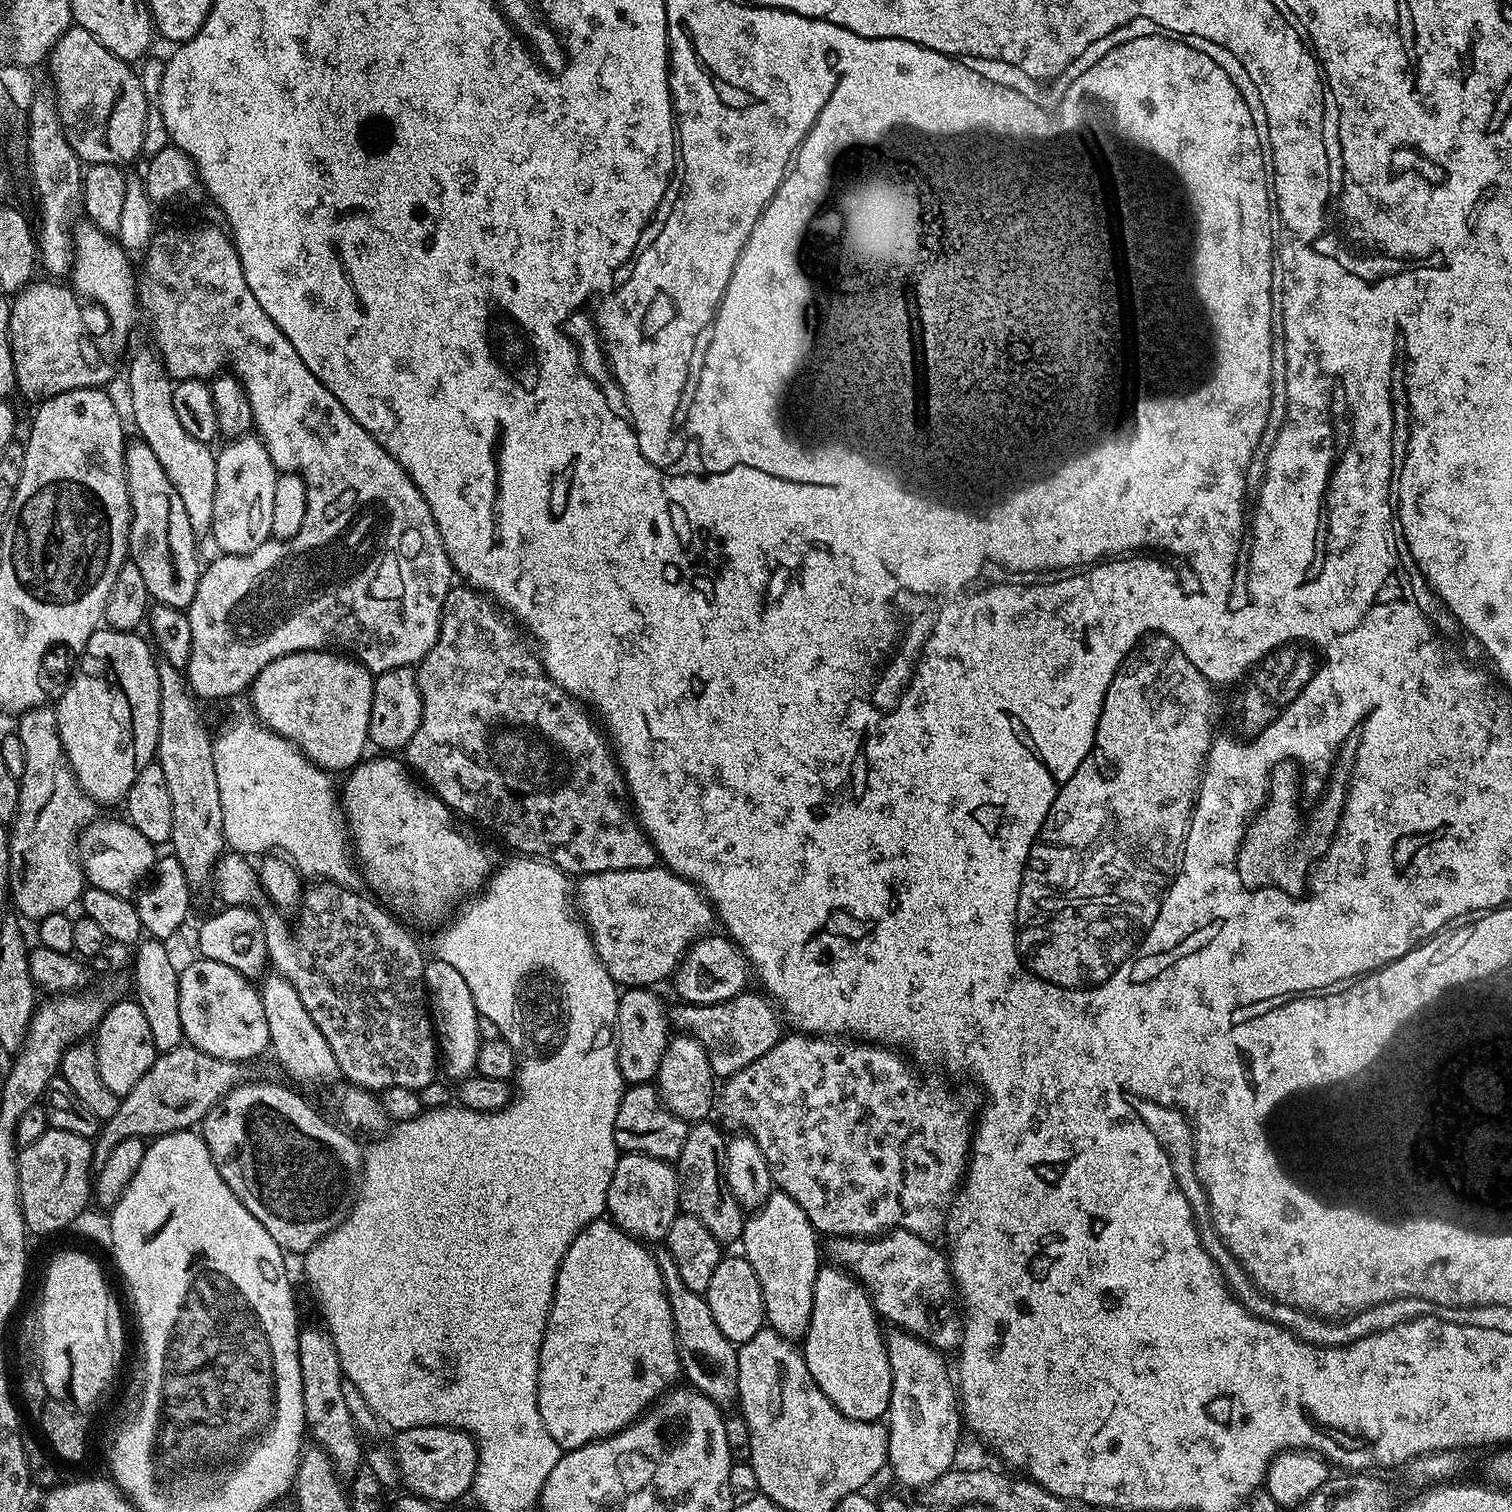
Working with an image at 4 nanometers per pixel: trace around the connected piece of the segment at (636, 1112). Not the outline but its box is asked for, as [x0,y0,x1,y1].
[614,1083,689,1162]

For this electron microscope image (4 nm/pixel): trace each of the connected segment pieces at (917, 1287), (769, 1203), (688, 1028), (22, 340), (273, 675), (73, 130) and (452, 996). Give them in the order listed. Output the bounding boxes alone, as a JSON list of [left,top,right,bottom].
[[826,1229,964,1354],[742,1190,822,1342],[671,991,782,1078],[8,279,112,402],[250,650,374,774],[46,27,150,165],[424,958,482,1082]]

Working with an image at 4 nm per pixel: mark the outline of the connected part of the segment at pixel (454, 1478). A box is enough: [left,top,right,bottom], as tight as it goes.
[394,1426,476,1506]

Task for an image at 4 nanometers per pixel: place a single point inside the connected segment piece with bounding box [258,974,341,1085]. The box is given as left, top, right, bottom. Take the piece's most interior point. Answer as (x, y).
(294, 1039)

